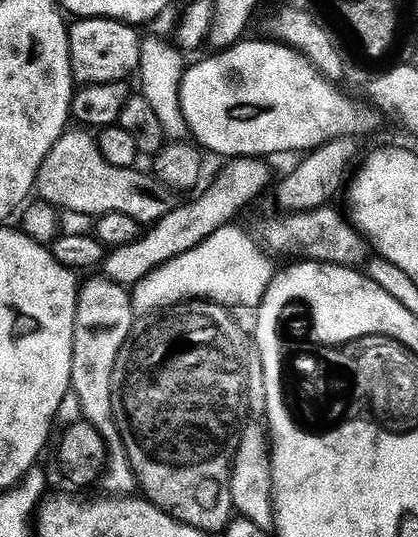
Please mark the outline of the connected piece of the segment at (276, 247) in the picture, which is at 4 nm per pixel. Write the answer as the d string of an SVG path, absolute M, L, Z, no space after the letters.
M322 207L309 209L306 213L277 211L274 214L274 217L265 217L258 223L257 229L261 234L257 232L255 237L257 244L273 259L293 257L289 259L350 267L364 266L370 260L369 242L344 212L336 213L333 207Z

